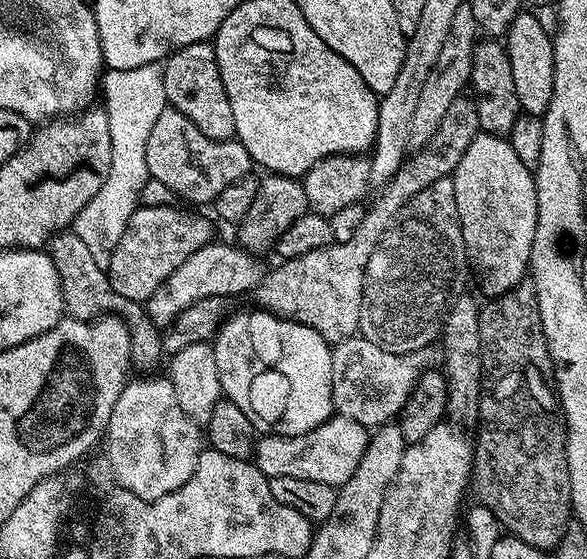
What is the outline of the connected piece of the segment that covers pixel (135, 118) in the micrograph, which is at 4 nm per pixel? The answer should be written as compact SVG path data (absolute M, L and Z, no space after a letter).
M163 63L141 65L141 69L104 70L101 75L102 106L109 117L109 137L113 145L113 161L109 161L109 177L105 185L97 189L97 197L77 213L73 230L81 242L93 253L97 265L104 269L109 265L129 217L133 217L135 208L140 206L139 194L149 178L145 165L145 145L149 141L149 132L157 117L169 106L165 97Z

